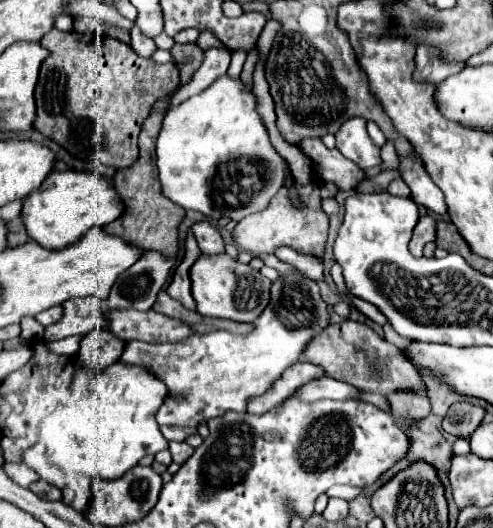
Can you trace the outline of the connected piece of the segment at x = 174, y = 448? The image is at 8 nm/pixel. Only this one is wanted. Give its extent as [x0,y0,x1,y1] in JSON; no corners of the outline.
[168,442,194,464]

